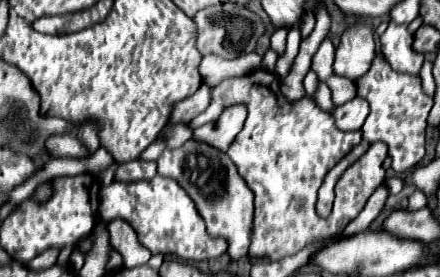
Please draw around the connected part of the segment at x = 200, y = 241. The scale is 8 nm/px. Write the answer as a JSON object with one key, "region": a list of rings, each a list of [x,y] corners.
{"region":[[[157,175],[151,181],[119,183],[101,189],[99,195],[99,215],[103,221],[125,219],[139,233],[139,239],[153,253],[173,253],[187,261],[205,261],[225,253],[227,243],[223,239],[213,239],[207,235],[203,219],[197,215],[193,201],[179,187],[175,179]]]}

